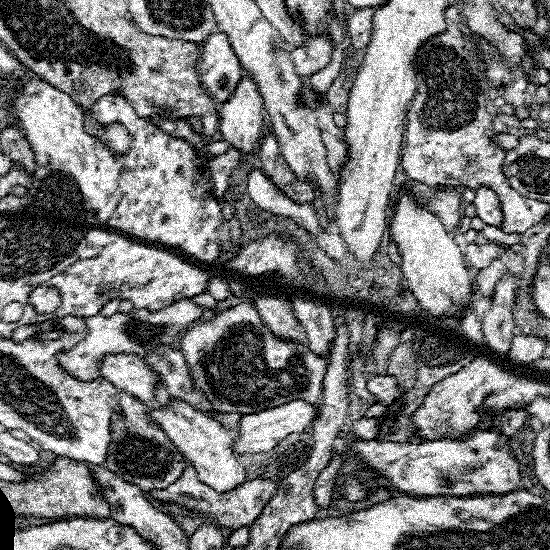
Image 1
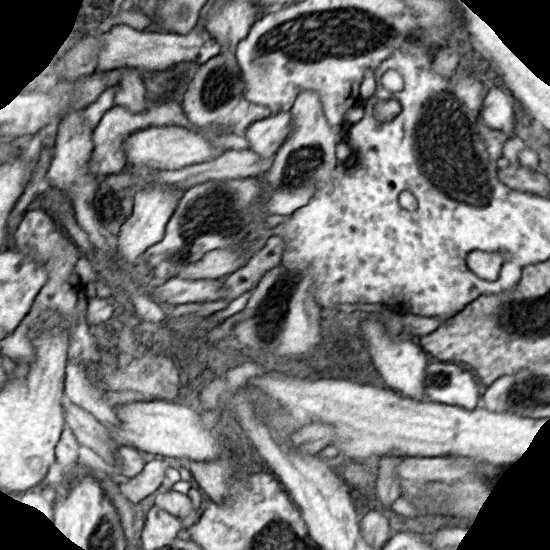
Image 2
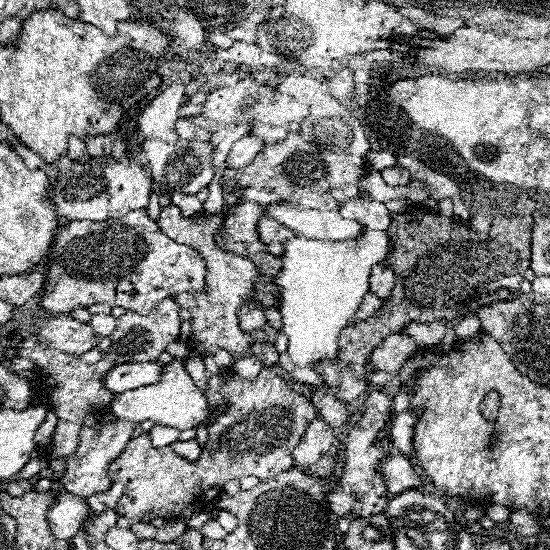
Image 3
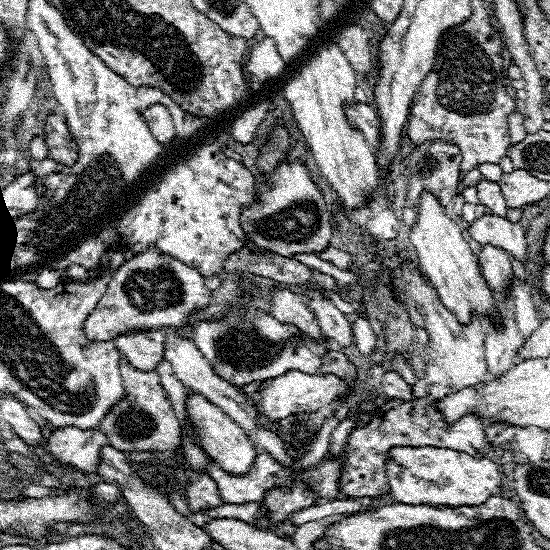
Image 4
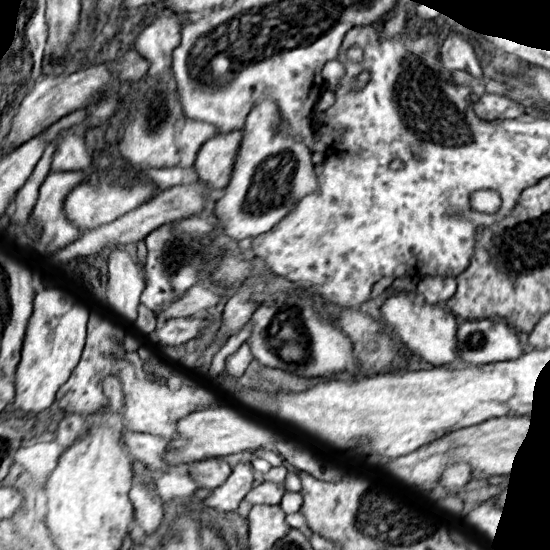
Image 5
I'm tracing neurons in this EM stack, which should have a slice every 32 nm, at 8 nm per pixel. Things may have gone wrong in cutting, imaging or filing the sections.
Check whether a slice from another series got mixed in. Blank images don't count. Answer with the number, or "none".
3

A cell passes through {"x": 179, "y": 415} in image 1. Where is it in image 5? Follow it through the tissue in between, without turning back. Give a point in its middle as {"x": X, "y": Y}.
{"x": 83, "y": 209}

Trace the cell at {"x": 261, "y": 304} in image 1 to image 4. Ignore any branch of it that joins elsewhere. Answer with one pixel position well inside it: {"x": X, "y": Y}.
{"x": 289, "y": 309}

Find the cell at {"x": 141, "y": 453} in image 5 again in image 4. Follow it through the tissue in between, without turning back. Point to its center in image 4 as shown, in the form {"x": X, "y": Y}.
{"x": 501, "y": 349}

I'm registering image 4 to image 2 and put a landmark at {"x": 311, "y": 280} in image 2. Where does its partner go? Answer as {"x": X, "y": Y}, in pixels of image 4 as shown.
{"x": 238, "y": 206}

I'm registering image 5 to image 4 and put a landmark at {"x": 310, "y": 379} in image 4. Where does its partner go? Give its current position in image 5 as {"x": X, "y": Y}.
{"x": 135, "y": 295}

